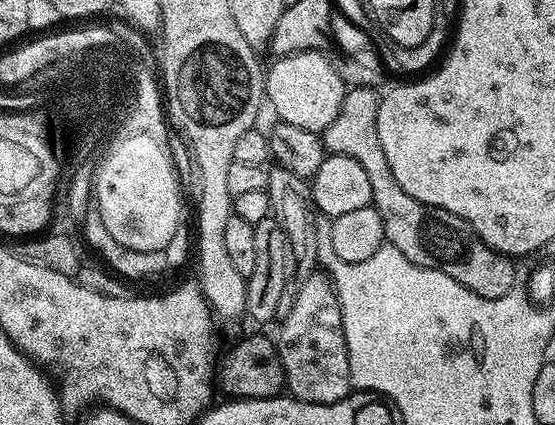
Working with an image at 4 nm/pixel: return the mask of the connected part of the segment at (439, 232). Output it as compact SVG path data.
M349 87L340 104L340 112L336 112L336 120L328 124L321 136L327 154L352 156L352 160L357 160L364 168L364 173L372 183L372 204L376 212L380 212L380 220L384 220L386 242L404 252L412 264L444 272L452 276L452 280L464 284L464 288L476 296L499 298L511 293L515 289L515 263L507 255L484 244L484 240L480 240L476 231L464 220L460 220L460 216L444 208L420 204L420 200L412 200L412 196L408 196L408 192L396 184L396 176L392 176L392 168L388 168L384 148L380 148L380 140L376 136L379 101L380 94L375 87Z

